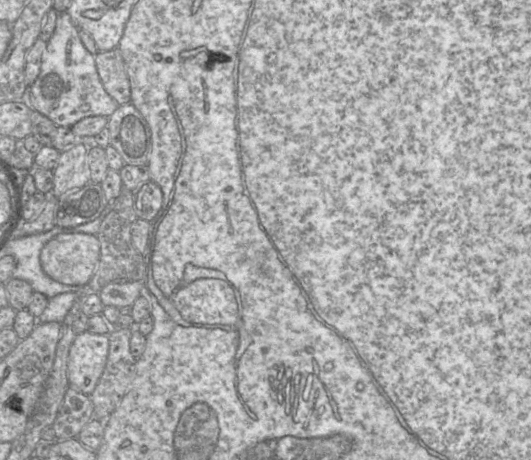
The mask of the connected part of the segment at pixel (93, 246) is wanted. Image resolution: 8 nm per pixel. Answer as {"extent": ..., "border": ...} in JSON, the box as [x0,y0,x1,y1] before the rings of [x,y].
{"extent":[40,233,100,286],"border":[[[60,233],[48,241],[40,254],[43,271],[65,285],[85,286],[100,259],[100,242],[96,235]]]}

